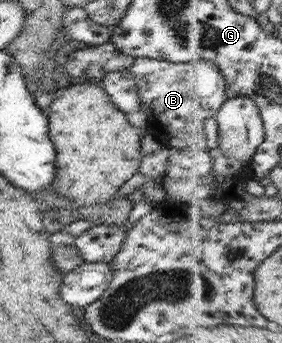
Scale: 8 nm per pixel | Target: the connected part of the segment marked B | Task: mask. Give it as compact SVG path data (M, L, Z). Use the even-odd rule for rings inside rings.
M137 57L129 71L138 86L142 109L147 115L149 131L154 139L171 150L209 151L207 121L217 117L232 97L220 65L210 60L175 64L150 57Z

